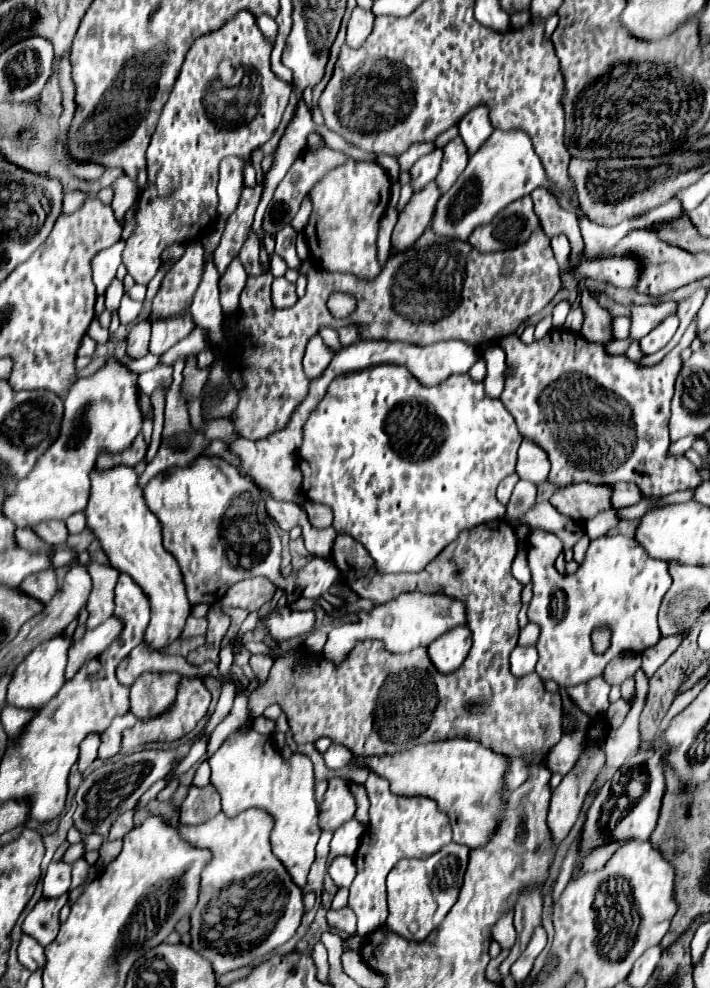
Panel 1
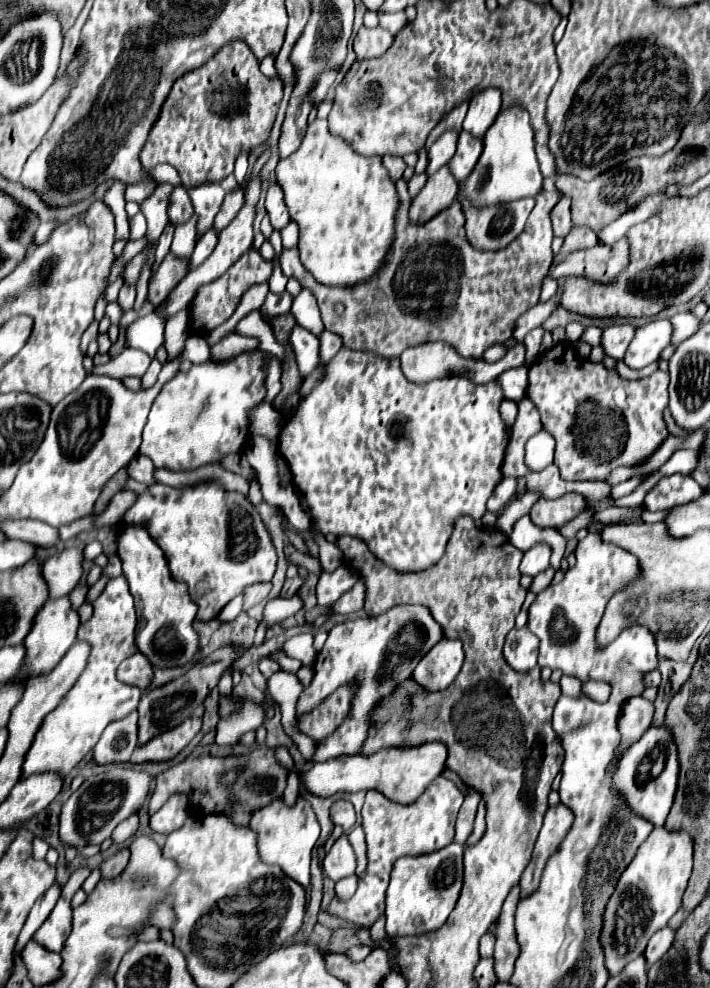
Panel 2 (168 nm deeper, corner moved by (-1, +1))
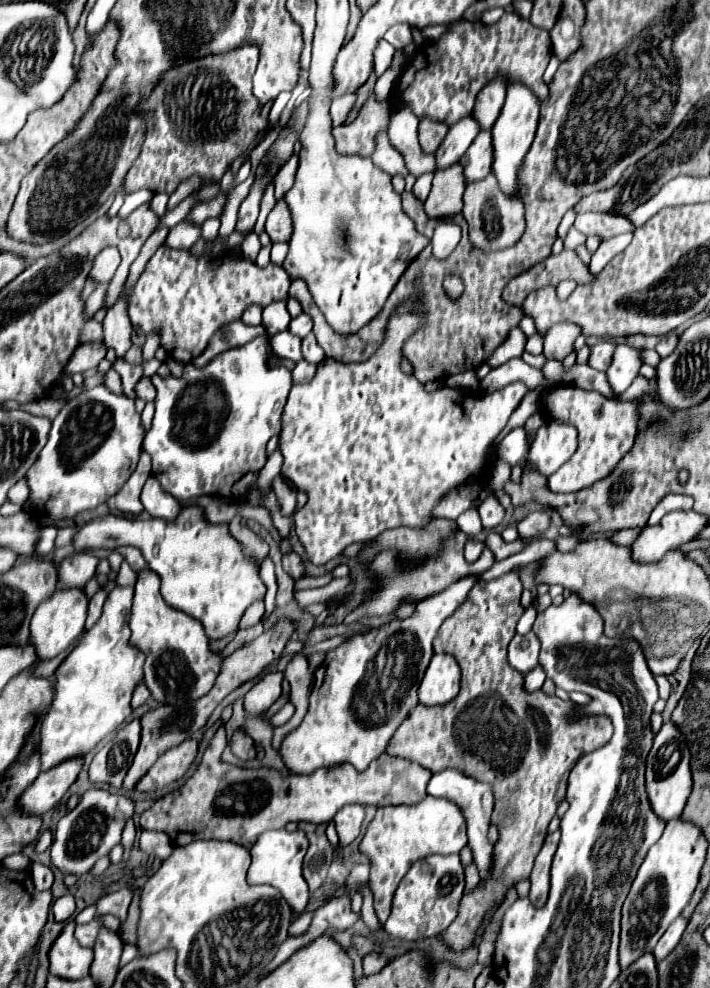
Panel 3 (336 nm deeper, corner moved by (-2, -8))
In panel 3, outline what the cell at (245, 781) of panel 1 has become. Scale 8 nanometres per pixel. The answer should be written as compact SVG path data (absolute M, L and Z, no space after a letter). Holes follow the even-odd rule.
M286 830L262 834L256 840L256 844L250 848L252 864L248 870L248 884L252 884L252 886L268 884L268 886L276 888L284 896L284 900L288 902L292 912L300 914L302 906L306 906L306 902L310 898L308 884L302 876L302 860L304 860L306 850L308 850L308 842L306 842L306 834L302 834L302 830L296 830L294 834L288 834Z

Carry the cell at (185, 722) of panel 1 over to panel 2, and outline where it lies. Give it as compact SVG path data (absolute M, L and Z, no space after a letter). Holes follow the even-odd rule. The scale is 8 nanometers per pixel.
M189 717L187 721L183 721L181 725L177 725L175 729L163 731L159 735L155 735L153 739L149 739L145 745L139 745L133 755L131 755L131 763L143 763L143 761L165 761L165 759L173 759L185 745L189 745L189 741L199 733L201 729L201 717Z

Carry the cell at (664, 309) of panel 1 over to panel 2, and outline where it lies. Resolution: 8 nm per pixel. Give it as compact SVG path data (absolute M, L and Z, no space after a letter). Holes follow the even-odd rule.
M625 323L625 325L611 325L603 331L603 339L601 339L601 345L605 349L605 353L609 357L615 357L615 359L621 359L629 347L629 341L633 339L635 335L635 329L631 323Z

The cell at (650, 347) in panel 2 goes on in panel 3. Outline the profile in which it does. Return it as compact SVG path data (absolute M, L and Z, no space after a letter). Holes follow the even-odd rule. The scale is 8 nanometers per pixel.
M618 344L612 356L612 364L606 370L606 378L610 388L614 390L614 394L622 394L632 380L638 376L642 362L640 362L640 350L626 346L626 344Z

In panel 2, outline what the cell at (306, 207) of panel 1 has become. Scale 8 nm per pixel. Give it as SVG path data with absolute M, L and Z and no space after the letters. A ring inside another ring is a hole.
M291 221L291 223L281 231L281 239L283 239L283 249L297 247L297 241L299 241L299 225L297 225L295 221Z

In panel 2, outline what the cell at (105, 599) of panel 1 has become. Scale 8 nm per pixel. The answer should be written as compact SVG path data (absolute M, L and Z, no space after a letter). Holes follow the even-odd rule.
M117 555L109 557L107 567L103 567L103 575L107 575L109 579L113 579L113 577L119 577L119 575L121 575L121 561L119 561L119 557L117 557Z

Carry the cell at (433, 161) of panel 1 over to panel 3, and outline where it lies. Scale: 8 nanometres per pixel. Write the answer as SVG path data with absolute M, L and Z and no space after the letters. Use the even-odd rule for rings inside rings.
M466 116L460 122L456 122L448 130L444 142L436 150L438 152L438 170L458 162L466 154L466 150L470 148L470 144L478 136L478 132L480 132L480 126L472 116Z

